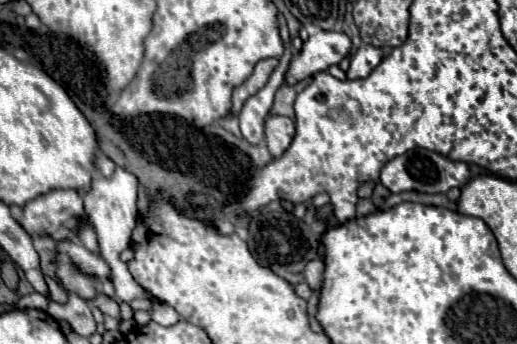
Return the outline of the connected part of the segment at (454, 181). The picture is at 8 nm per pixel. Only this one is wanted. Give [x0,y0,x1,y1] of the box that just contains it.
[381,150,469,194]

